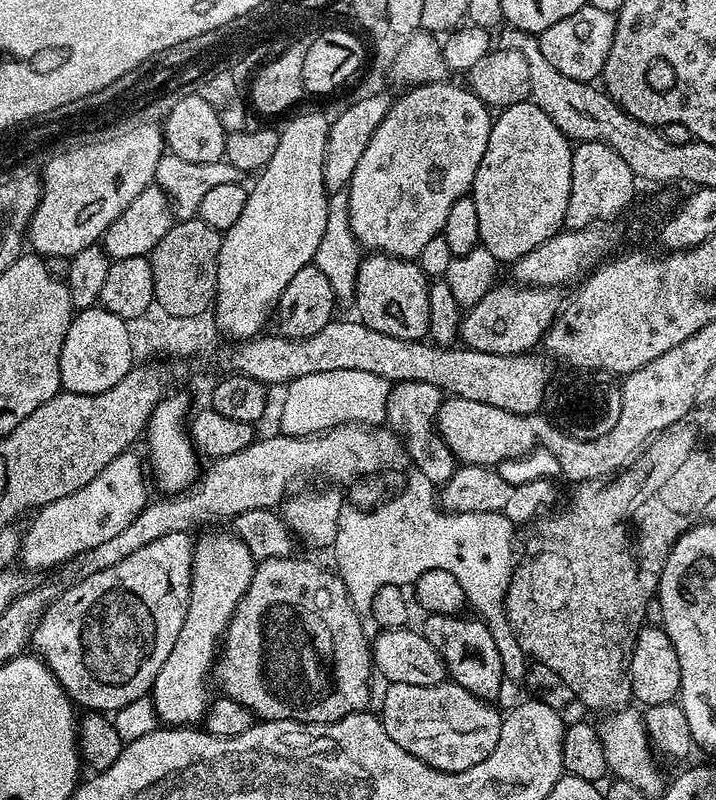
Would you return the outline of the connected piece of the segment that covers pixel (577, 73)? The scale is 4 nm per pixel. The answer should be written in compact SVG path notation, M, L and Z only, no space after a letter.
M588 2L574 14L554 22L538 36L542 54L546 54L546 62L550 62L554 70L566 74L566 78L595 81L604 71L604 63L615 40L616 19L613 13L598 10L598 6Z

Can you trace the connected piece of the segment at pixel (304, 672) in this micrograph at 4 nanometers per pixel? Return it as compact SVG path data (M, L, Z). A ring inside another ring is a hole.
M299 555L271 556L269 560L261 560L253 567L252 585L246 590L246 594L238 602L236 614L228 624L226 644L228 649L223 649L218 660L218 672L224 679L223 695L232 700L237 700L242 706L252 711L253 717L265 720L301 720L307 724L329 724L335 720L346 718L355 712L365 711L369 707L368 699L372 696L372 676L374 677L374 665L372 662L372 649L370 636L364 633L364 624L361 613L354 611L348 597L348 591L339 575L335 571L323 572L312 560L299 560Z

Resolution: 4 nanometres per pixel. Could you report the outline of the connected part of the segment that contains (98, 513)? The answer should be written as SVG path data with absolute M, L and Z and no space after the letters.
M129 450L118 454L114 458L114 462L107 464L89 484L82 486L82 490L61 500L56 500L52 504L45 504L35 513L36 518L29 526L28 533L23 533L18 549L19 563L24 563L25 565L21 565L25 569L52 568L55 564L60 564L63 560L78 555L79 552L91 553L94 548L101 546L110 538L117 537L122 530L126 530L143 514L144 508L150 503L150 497L148 497L148 488L144 485L144 468L134 453L135 451Z

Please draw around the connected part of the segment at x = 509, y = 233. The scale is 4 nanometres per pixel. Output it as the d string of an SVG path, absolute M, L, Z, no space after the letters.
M531 102L505 108L493 119L486 154L482 154L470 195L474 206L478 206L481 245L498 262L520 260L561 231L566 206L570 202L572 149L568 137L562 135L552 119Z

